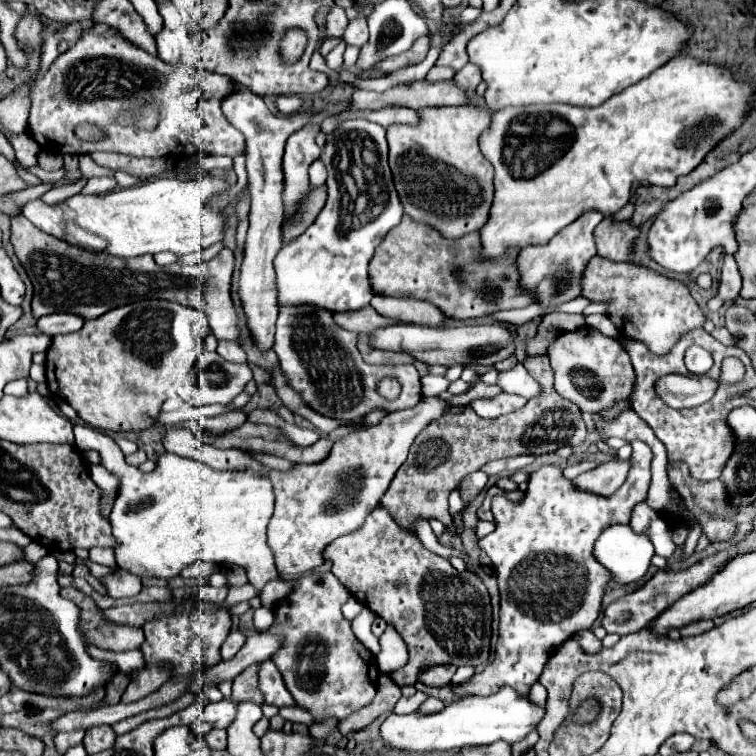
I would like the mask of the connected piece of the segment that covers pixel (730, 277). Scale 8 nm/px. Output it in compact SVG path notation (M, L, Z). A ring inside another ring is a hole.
M725 255L723 271L721 271L721 283L719 283L719 293L709 301L709 305L707 305L709 311L717 311L727 301L737 299L739 297L739 291L741 291L741 275L739 275L737 263L735 263L733 255ZM731 269L737 271L737 273L731 273Z

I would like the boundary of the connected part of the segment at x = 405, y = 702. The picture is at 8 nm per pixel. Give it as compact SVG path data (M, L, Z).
M417 691L413 697L401 697L399 701L397 701L397 705L395 705L395 713L399 713L399 715L407 715L407 713L415 713L417 709L419 709L419 705L423 703L427 699L427 693L421 693L421 691Z

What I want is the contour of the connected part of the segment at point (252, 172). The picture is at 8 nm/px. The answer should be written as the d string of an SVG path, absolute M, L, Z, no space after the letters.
M235 85L231 95L221 101L223 115L235 125L247 141L247 173L249 173L249 191L251 191L251 213L249 213L249 231L245 239L245 259L241 265L239 293L243 301L243 311L247 317L247 325L253 333L253 341L259 349L271 349L277 321L277 291L275 291L275 269L273 259L283 247L283 149L285 141L291 133L301 129L309 115L297 113L291 117L275 117L265 101L247 91L243 85Z

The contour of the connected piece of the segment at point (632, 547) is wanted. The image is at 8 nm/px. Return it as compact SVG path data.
M629 525L605 529L595 543L595 557L609 569L613 581L621 585L639 581L651 567L653 553L647 535L633 533Z

